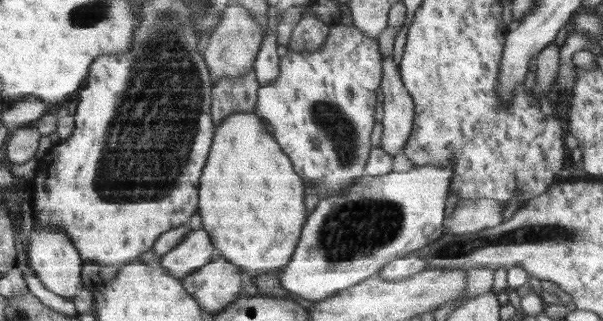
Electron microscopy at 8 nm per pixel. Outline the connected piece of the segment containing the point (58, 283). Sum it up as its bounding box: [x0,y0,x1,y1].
[26,218,85,300]

